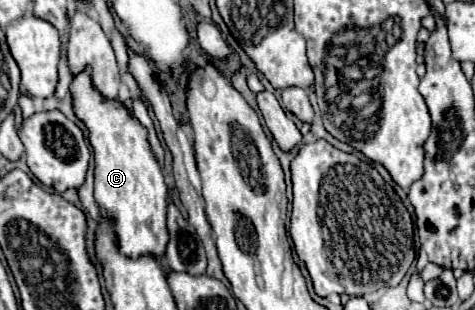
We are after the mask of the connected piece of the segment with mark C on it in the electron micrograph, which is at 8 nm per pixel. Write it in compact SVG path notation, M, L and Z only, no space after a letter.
M85 67L79 75L73 75L69 89L73 95L73 111L77 119L85 123L89 131L89 145L93 147L95 201L101 215L115 219L121 253L127 257L139 257L143 253L163 257L169 239L165 225L169 195L157 157L147 141L147 129L127 107L117 105L113 99L103 99L103 95L95 91L89 67Z

